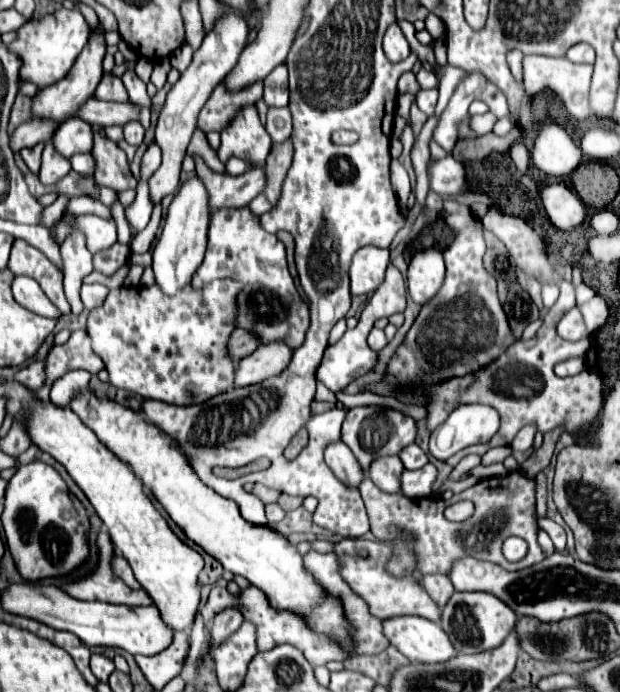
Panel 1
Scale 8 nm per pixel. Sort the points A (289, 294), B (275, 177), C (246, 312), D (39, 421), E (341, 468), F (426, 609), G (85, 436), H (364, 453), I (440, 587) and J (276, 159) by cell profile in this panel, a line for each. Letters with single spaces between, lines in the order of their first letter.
A C
B J
D G
E
F
H
I

